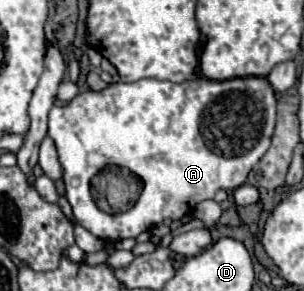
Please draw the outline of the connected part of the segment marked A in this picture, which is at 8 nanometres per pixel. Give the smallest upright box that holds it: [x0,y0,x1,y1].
[49,78,275,242]

